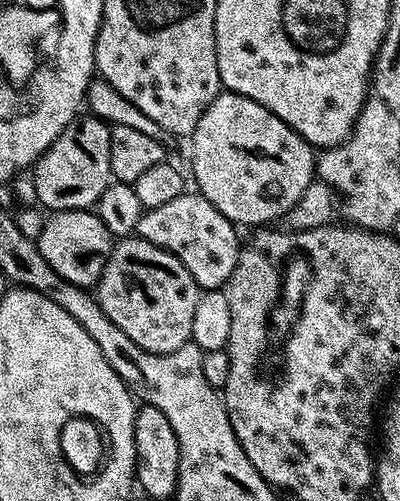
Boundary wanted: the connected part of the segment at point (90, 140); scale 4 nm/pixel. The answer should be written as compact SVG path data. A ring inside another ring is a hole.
M91 114L77 115L75 120L54 138L54 142L40 155L30 175L37 188L37 201L49 213L62 210L89 210L99 205L102 194L113 183L110 170L110 125Z

